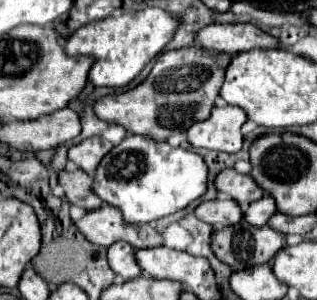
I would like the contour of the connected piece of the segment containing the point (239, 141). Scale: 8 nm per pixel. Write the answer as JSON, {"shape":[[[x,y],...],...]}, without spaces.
{"shape":[[[225,105],[215,107],[211,117],[191,125],[187,131],[189,143],[199,149],[213,149],[225,153],[237,153],[243,147],[243,133],[241,127],[247,121],[247,113],[239,107]]]}

